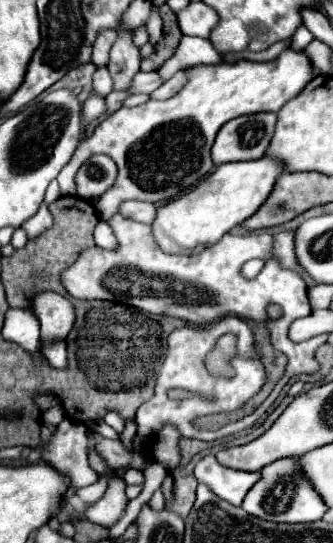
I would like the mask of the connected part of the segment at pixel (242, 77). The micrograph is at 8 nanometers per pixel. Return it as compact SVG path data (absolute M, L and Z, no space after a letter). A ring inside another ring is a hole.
M286 48L270 62L240 60L234 64L202 64L190 68L188 76L186 86L174 98L148 100L134 108L122 106L116 114L106 118L90 138L80 140L70 162L58 174L62 194L74 194L74 174L86 158L92 154L108 154L120 170L120 185L115 183L95 205L102 220L114 216L126 200L168 202L214 172L216 166L210 148L222 124L242 114L278 112L314 78L314 72L304 52ZM132 182L138 186L132 186Z

